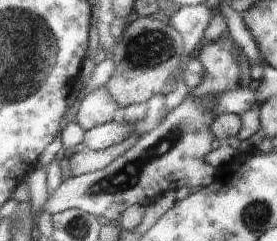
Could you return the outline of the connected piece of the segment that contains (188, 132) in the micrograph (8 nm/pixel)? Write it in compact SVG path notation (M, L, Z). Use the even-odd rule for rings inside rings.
M230 35L199 48L196 56L206 76L197 88L177 108L167 113L158 127L141 134L136 144L112 164L87 175L64 179L52 194L47 211L55 216L70 209L82 209L103 221L117 223L131 206L157 204L165 192L209 187L216 180L216 168L203 162L203 156L213 148L211 120L217 116L216 101L237 86L237 48Z

